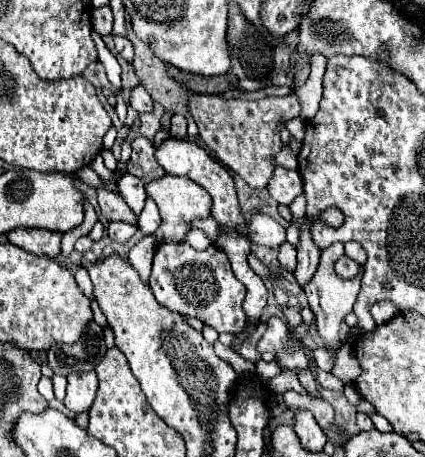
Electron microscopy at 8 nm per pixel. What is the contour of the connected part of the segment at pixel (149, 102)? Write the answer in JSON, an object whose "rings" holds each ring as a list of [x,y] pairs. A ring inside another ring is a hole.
{"rings":[[[137,85],[135,89],[131,89],[131,107],[137,111],[137,113],[147,113],[153,109],[153,99],[151,95],[145,91],[145,87]]]}

